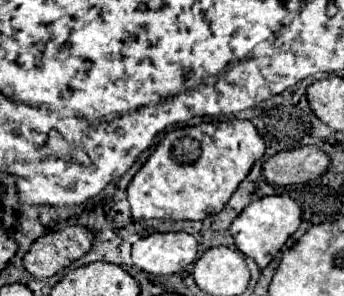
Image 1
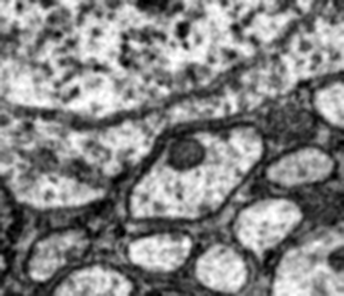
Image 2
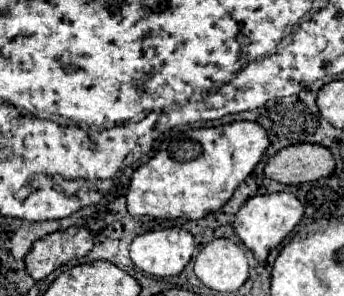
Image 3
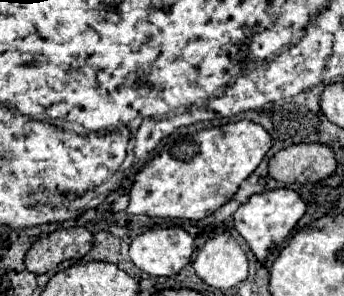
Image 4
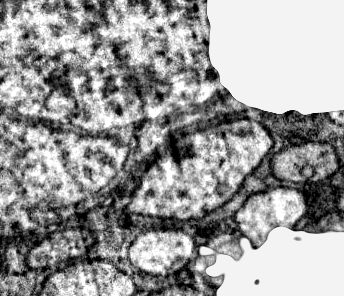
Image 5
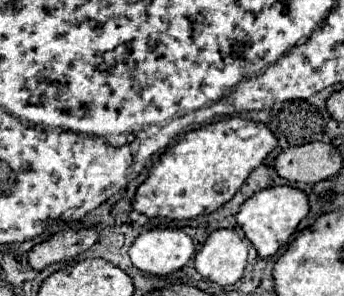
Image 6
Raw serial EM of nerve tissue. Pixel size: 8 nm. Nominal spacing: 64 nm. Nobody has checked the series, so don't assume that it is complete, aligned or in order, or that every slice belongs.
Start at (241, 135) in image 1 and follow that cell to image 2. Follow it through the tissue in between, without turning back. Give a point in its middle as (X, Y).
(194, 176)

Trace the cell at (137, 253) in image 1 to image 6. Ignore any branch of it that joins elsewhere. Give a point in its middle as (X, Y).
(156, 252)

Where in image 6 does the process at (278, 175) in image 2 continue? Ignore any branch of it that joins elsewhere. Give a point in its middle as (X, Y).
(310, 163)

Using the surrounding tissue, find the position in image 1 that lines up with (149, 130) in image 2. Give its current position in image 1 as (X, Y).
(145, 130)

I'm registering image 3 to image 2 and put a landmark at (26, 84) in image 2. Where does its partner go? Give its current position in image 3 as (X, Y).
(27, 81)

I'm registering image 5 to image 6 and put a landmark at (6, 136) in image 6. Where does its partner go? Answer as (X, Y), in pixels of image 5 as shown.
(6, 136)

